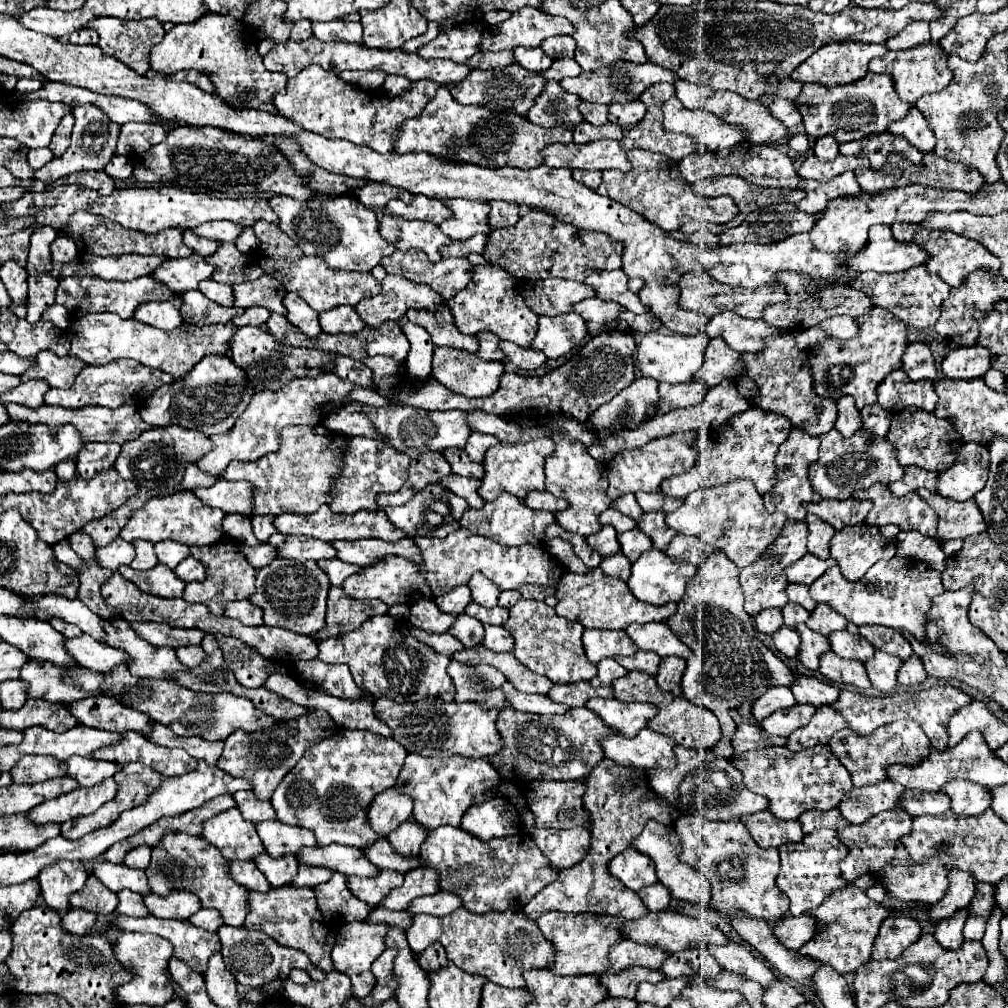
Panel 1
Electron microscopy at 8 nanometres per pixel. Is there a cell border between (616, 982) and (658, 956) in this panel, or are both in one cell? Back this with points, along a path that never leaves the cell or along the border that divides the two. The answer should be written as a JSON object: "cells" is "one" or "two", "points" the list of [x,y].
{"cells":"two","points":[[605,974],[619,973],[622,972],[624,969],[634,968],[635,966],[659,970]]}

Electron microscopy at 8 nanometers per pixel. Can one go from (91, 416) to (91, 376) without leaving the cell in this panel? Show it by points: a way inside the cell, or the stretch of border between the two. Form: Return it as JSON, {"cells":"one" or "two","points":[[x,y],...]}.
{"cells":"two","points":[[45,404],[65,407],[66,409],[81,409],[87,406],[117,409],[125,404],[140,407]]}

